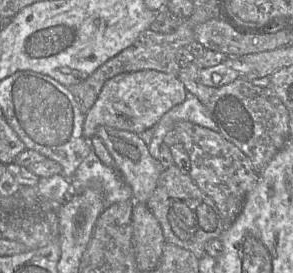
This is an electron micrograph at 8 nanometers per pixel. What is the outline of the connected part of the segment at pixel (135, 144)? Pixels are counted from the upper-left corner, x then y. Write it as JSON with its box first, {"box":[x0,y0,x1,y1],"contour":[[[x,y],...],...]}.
{"box":[96,126,161,205],"contour":[[[100,126],[97,129],[96,135],[103,140],[114,160],[116,170],[131,187],[132,199],[135,203],[144,203],[147,205],[148,200],[157,187],[161,168],[158,161],[150,155],[148,145],[140,134],[127,130],[119,130],[110,126]]]}

